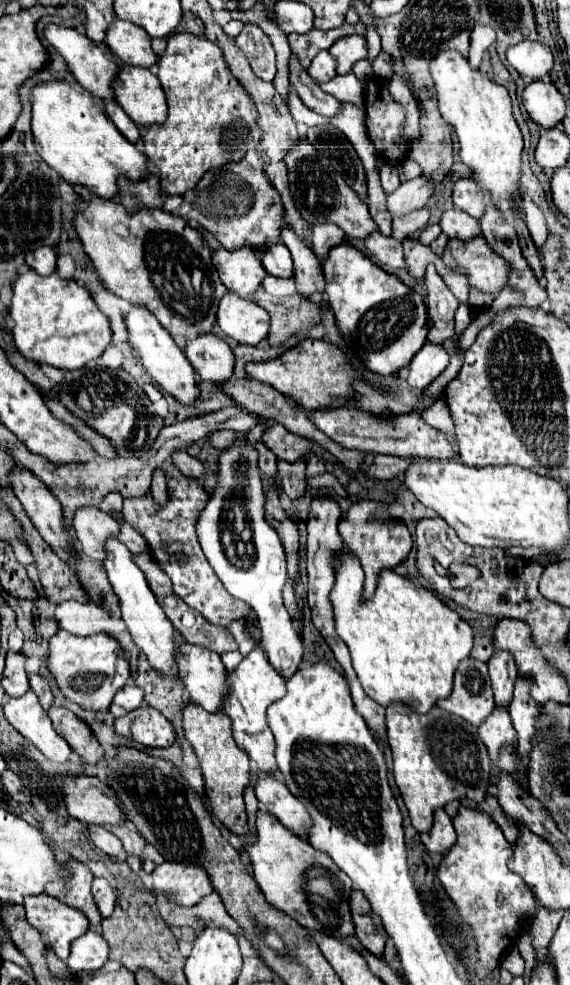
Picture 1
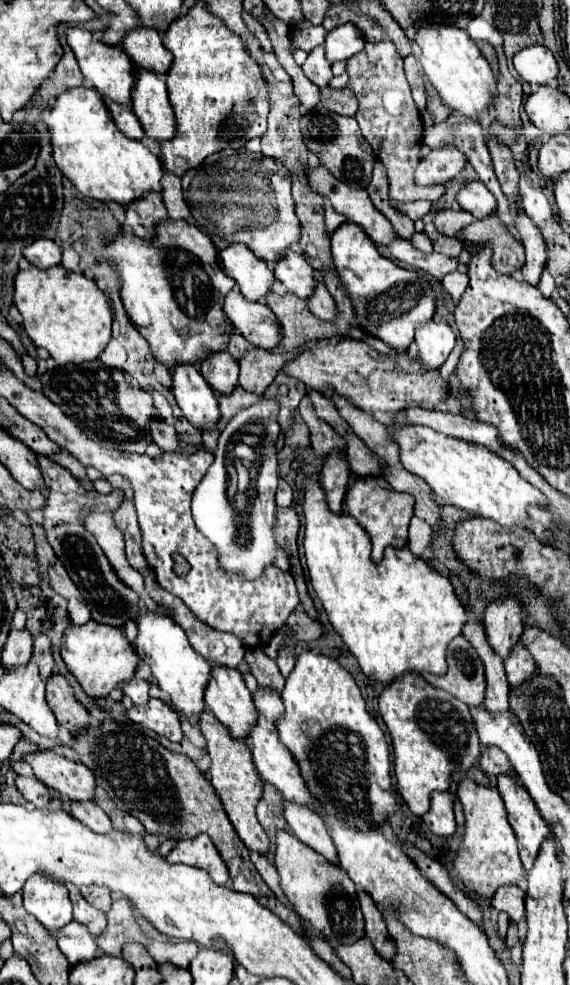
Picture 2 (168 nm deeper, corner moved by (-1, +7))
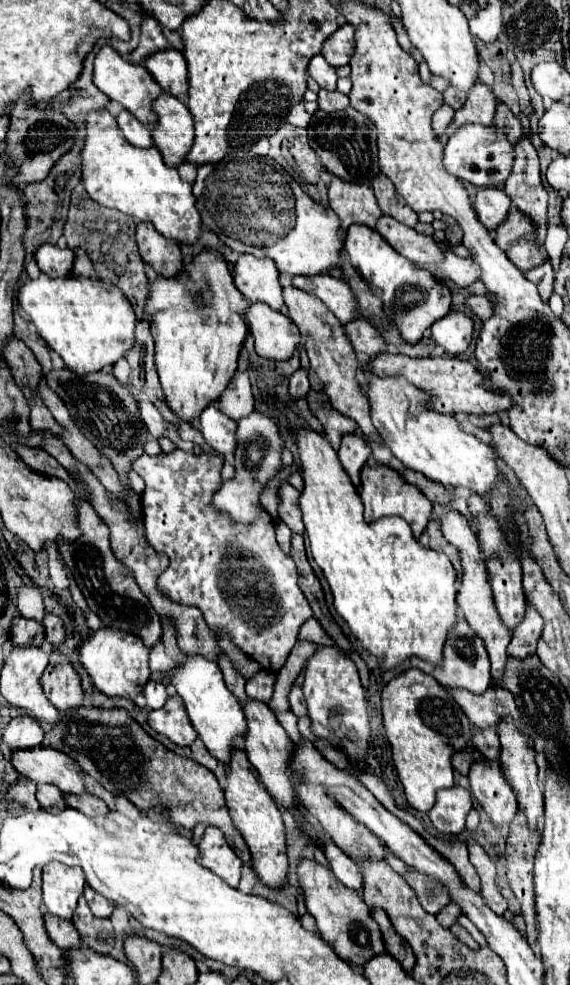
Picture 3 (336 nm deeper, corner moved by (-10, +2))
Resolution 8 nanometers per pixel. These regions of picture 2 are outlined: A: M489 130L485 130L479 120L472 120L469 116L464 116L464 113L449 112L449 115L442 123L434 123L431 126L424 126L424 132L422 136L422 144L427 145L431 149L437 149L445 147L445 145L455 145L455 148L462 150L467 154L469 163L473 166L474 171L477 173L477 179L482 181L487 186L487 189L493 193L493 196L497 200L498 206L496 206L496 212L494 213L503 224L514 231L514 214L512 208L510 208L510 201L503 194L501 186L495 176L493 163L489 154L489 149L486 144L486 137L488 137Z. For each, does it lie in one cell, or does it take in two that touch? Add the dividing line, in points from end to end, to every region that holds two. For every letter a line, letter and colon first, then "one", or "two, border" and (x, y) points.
A: one

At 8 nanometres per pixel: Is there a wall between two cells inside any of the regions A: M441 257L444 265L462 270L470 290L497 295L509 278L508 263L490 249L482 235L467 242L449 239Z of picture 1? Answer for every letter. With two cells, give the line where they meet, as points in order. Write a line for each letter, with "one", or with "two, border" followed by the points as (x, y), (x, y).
A: one

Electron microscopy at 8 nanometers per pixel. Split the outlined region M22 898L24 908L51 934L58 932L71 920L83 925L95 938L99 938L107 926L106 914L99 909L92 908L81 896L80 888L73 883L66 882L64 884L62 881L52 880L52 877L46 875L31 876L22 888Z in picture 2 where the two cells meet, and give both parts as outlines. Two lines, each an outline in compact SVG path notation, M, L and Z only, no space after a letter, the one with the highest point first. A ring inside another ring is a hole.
M31 876L22 888L22 898L24 908L51 934L73 920L70 895L62 881Z
M66 882L65 885L70 895L73 920L87 928L91 936L99 938L107 926L106 914L103 914L99 909L92 908L83 899L81 890L76 885L69 882Z

